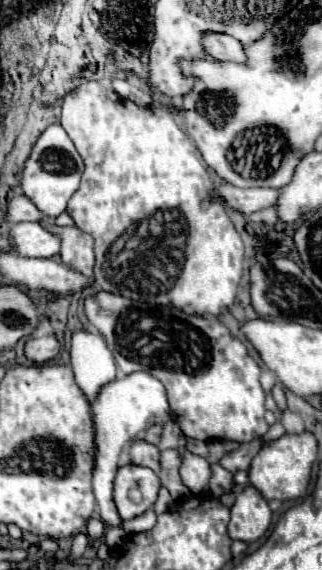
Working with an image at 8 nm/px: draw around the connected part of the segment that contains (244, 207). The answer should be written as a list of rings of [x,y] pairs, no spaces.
[[[222,184],[214,190],[216,196],[222,196],[228,206],[236,208],[242,214],[252,214],[262,208],[270,208],[276,204],[280,190],[274,188],[238,188],[232,184]]]

